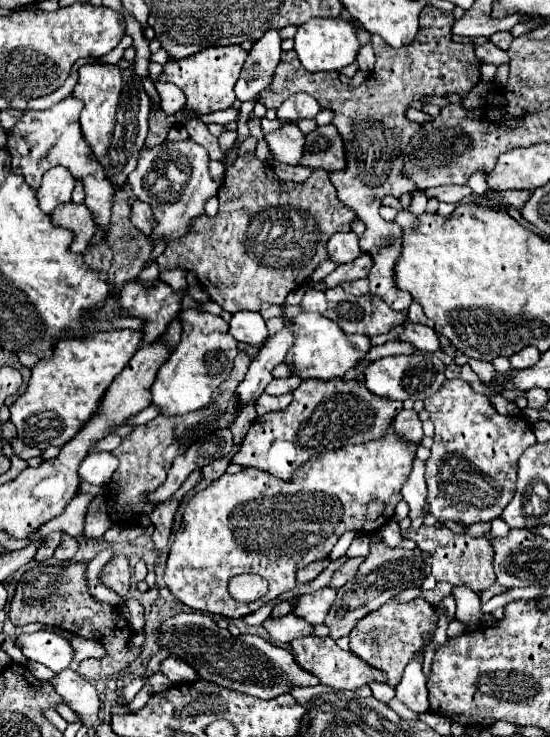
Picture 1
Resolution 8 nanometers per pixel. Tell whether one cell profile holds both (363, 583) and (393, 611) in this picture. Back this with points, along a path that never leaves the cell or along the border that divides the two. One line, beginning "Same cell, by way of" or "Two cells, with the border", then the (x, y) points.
Two cells, with the border (349, 636), (352, 628), (360, 620), (370, 615), (370, 612), (375, 612), (384, 604), (387, 604), (388, 600), (395, 598)

